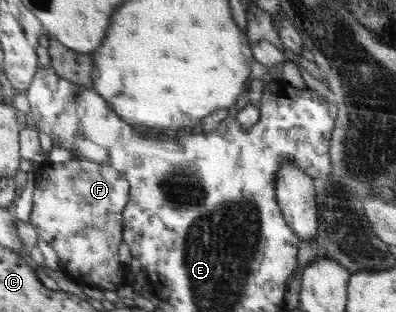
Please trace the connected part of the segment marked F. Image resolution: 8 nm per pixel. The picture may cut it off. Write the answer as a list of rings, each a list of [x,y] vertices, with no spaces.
[[[75,156],[62,163],[47,161],[35,171],[33,206],[28,221],[36,228],[38,238],[43,238],[57,253],[59,270],[66,272],[75,284],[117,291],[125,284],[117,248],[123,234],[121,212],[129,197],[128,180],[113,167]]]

